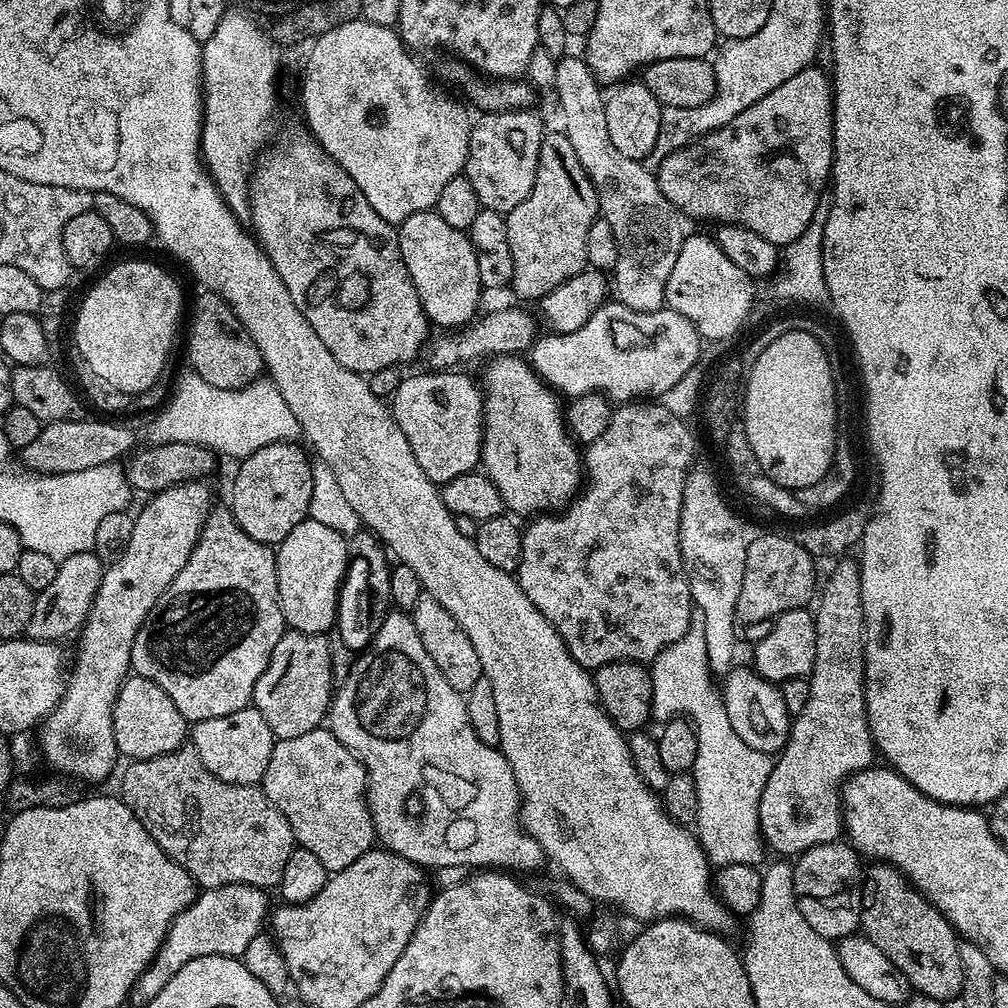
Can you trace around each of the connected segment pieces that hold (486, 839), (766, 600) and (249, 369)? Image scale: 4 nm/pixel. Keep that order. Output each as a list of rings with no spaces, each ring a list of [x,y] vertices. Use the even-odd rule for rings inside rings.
[[[392,610],[379,621],[371,643],[355,657],[344,682],[335,689],[326,724],[338,738],[338,742],[342,742],[342,746],[346,746],[364,763],[364,768],[368,772],[368,809],[376,827],[376,839],[388,851],[420,865],[425,870],[463,866],[469,870],[511,870],[516,874],[532,872],[546,864],[546,857],[540,843],[529,834],[522,823],[520,791],[510,762],[499,747],[482,742],[482,738],[474,734],[474,726],[470,726],[464,702],[465,697],[456,692],[454,686],[446,682],[446,678],[442,678],[442,670],[438,670],[438,666],[434,666],[434,658],[426,654],[426,646],[422,646],[418,630],[414,630],[411,615],[404,610]]]
[[[791,535],[749,539],[742,590],[736,608],[737,621],[745,620],[748,624],[760,624],[763,620],[772,622],[783,612],[805,607],[818,588],[815,562],[814,556]]]
[[[205,291],[203,295],[197,298],[196,305],[192,308],[192,321],[188,324],[188,360],[192,363],[191,371],[210,382],[210,386],[244,388],[257,379],[264,368],[264,360],[260,357],[258,346],[254,346],[250,334],[246,334],[242,322],[238,322],[234,310],[221,296],[210,291]]]

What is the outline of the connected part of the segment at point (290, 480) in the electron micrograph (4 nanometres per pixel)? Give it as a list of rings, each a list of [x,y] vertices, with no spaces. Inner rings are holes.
[[[279,440],[270,446],[262,446],[253,456],[246,456],[239,461],[236,477],[232,480],[232,504],[230,511],[232,517],[238,522],[250,538],[269,546],[278,546],[298,526],[303,520],[309,519],[308,507],[312,497],[312,469],[313,461],[308,461],[309,453],[303,447],[299,448],[299,443]]]

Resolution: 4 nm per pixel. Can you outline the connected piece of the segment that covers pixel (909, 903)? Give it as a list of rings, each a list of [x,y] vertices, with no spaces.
[[[883,862],[873,863],[871,867],[862,876],[863,935],[886,954],[919,995],[955,1001],[962,990],[961,941],[956,929],[899,870]]]

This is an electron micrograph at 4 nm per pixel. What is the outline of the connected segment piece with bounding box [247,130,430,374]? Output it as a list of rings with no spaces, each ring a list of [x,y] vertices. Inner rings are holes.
[[[292,132],[269,156],[256,157],[248,185],[247,219],[252,220],[251,231],[264,255],[278,270],[286,290],[290,290],[294,306],[302,310],[306,322],[314,326],[314,334],[322,338],[326,350],[342,366],[367,374],[393,367],[400,362],[396,360],[412,360],[419,352],[421,355],[430,325],[400,257],[397,229],[374,214],[374,206],[354,186],[354,178],[322,150],[311,132]]]

